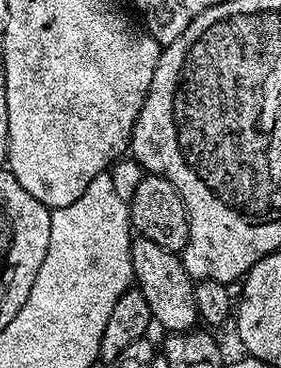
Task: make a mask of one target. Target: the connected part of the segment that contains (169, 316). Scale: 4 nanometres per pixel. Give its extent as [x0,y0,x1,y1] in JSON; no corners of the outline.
[131,235,199,334]

